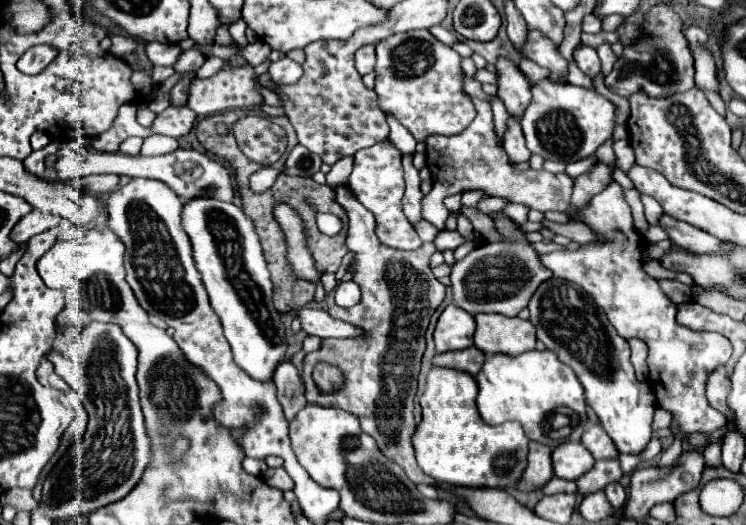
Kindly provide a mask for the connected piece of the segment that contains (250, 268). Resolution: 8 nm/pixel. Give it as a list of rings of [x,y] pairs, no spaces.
[[[209,197],[189,199],[181,211],[181,225],[191,239],[195,267],[203,279],[211,307],[215,309],[215,313],[219,315],[223,323],[225,337],[233,349],[233,357],[237,365],[245,369],[251,377],[259,381],[269,381],[275,367],[285,359],[287,341],[285,341],[285,327],[271,301],[273,283],[271,283],[271,275],[269,275],[263,251],[261,251],[261,243],[257,239],[255,225],[251,223],[251,219],[247,219],[247,215],[237,205],[225,203],[219,199],[209,199]]]

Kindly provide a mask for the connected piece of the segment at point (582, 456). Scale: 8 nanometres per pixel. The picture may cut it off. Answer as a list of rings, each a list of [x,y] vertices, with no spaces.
[[[561,443],[561,447],[553,449],[551,459],[555,475],[571,481],[581,477],[595,463],[593,455],[581,443]]]

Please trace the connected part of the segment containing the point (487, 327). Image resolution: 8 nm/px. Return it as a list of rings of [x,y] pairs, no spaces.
[[[479,313],[475,315],[475,347],[485,351],[485,355],[521,355],[535,349],[535,327],[531,321],[519,317]]]

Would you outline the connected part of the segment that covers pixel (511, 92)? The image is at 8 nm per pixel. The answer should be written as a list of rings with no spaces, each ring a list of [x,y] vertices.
[[[499,59],[495,67],[497,67],[497,75],[499,75],[497,97],[505,103],[507,113],[511,117],[519,119],[523,115],[525,107],[529,107],[531,85],[515,63],[511,63],[507,59]]]

